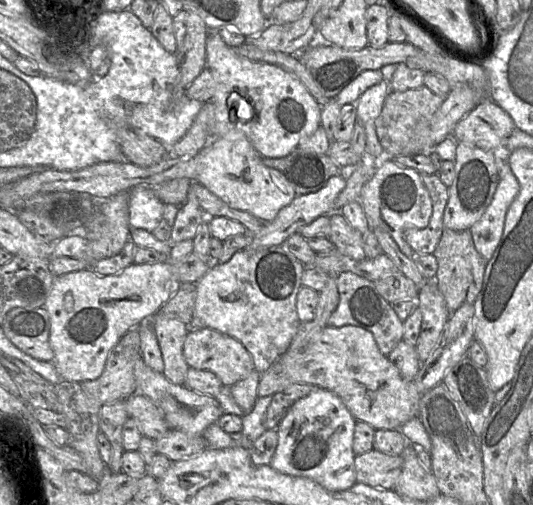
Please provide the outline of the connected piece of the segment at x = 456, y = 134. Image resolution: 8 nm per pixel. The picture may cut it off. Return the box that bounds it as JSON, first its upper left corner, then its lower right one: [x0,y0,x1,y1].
[452,99,515,150]

